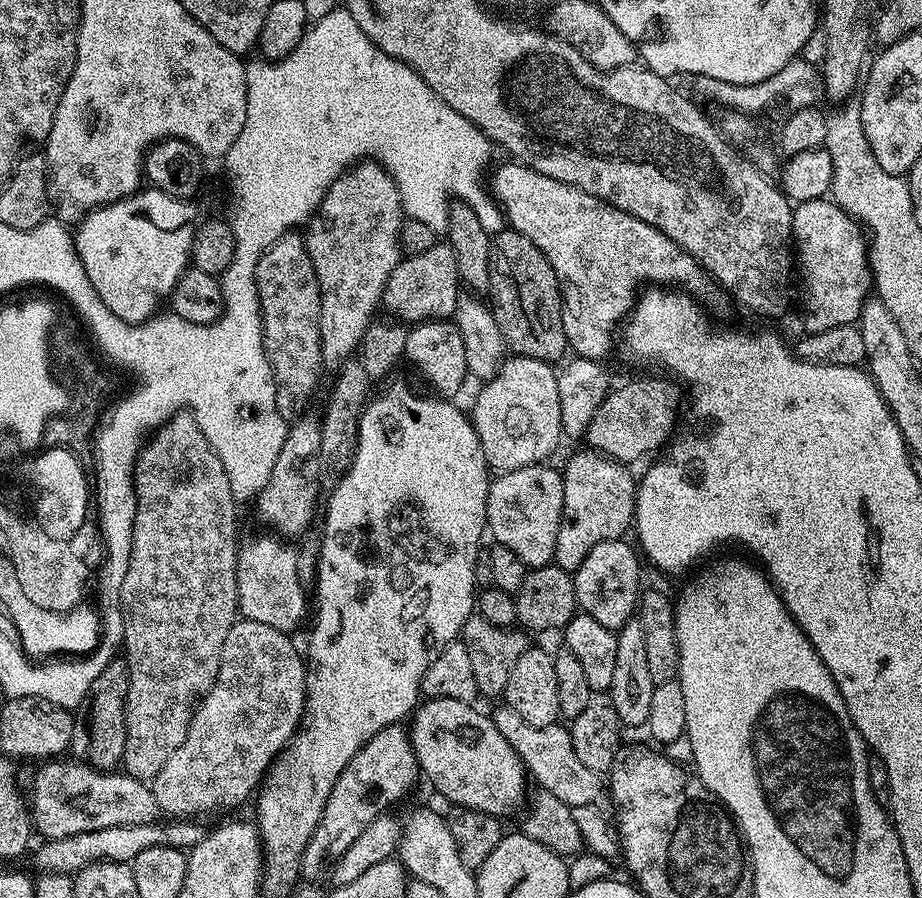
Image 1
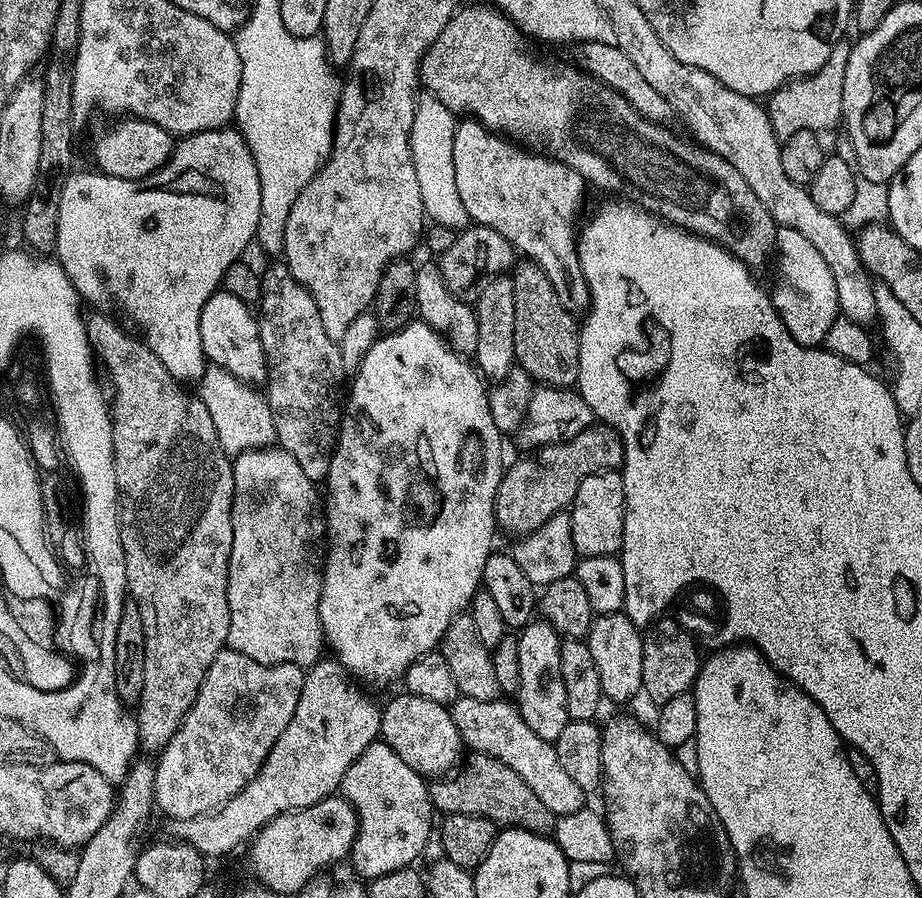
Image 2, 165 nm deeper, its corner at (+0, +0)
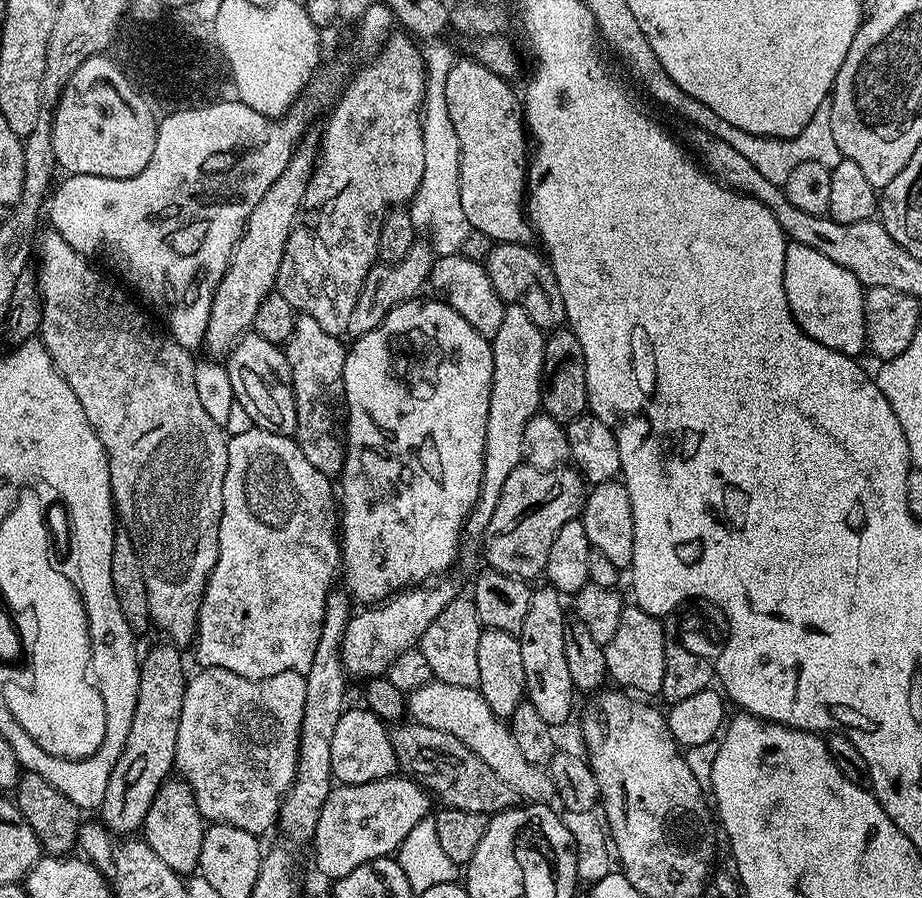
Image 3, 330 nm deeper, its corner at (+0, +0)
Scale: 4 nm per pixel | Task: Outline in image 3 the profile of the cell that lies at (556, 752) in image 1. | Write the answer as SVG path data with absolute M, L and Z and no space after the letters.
M433 679L432 683L407 693L406 712L415 723L442 730L442 734L454 734L454 738L458 738L462 746L474 750L474 754L478 754L478 758L482 758L482 762L486 762L486 766L490 766L521 801L543 804L553 799L551 776L519 752L507 723L486 706L486 698L482 698L479 690L450 686Z

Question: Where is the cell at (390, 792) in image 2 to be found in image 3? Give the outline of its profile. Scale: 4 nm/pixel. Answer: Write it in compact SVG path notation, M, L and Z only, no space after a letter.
M345 707L338 718L338 726L334 726L334 738L330 738L332 779L340 784L365 784L395 776L398 772L394 746L390 746L389 725L368 707L359 707Z

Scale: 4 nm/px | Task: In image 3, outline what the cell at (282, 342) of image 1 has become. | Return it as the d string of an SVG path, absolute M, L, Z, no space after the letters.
M297 315L290 338L282 346L290 366L296 403L296 445L317 470L330 478L339 477L344 471L348 419L344 393L344 363L348 353L344 342L339 336L326 334L314 318Z

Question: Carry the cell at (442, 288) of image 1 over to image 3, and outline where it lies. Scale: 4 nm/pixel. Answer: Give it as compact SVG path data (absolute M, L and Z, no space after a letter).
M497 243L489 250L483 265L494 290L503 298L505 305L522 306L522 310L530 314L530 322L534 322L534 326L541 330L565 327L566 306L558 290L558 282L548 266L547 259L535 247L527 244Z

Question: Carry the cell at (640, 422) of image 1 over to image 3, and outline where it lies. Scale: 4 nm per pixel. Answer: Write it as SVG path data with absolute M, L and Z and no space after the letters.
M521 462L506 478L506 486L502 486L502 494L498 498L498 506L494 506L494 518L490 518L490 526L484 531L482 545L487 567L498 570L502 574L510 574L519 580L535 581L534 578L543 573L546 557L550 555L550 546L558 530L566 526L566 522L577 519L584 507L586 481L575 467L565 466L554 470L538 470L527 462Z

